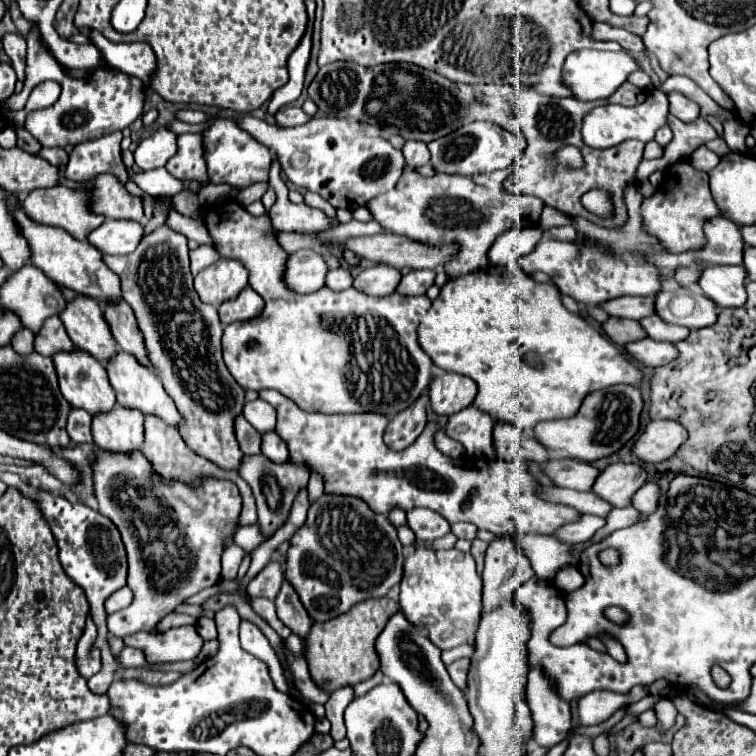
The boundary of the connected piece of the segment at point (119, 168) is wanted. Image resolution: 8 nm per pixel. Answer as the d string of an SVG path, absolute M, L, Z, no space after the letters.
M121 132L99 140L75 144L65 168L65 178L91 182L101 174L113 174L121 184L127 182L127 170L121 160Z

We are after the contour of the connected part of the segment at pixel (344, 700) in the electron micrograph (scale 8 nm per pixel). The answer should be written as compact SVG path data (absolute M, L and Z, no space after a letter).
M343 688L330 695L324 704L325 717L331 722L331 736L333 740L343 740L345 738L345 724L343 724L343 712L353 701L353 688Z

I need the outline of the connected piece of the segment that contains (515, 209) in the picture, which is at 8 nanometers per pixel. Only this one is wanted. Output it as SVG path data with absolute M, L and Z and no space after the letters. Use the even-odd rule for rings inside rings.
M405 168L399 184L391 192L367 202L367 208L371 210L373 218L377 218L377 222L393 234L407 236L429 246L457 244L459 250L451 256L451 260L443 262L441 268L449 278L459 278L463 274L487 268L487 250L499 234L511 228L539 226L545 204L537 196L493 192L475 184L467 176L437 174L433 178L425 178L411 168ZM453 220L457 220L457 227L449 228Z

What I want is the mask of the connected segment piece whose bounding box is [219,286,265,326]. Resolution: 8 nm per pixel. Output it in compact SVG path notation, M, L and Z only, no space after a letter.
M247 286L235 300L227 300L219 306L219 320L223 326L239 320L249 320L261 314L263 306L263 298L251 286Z

